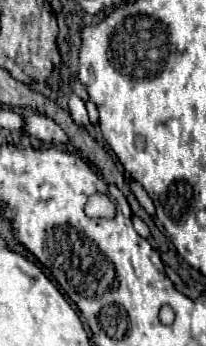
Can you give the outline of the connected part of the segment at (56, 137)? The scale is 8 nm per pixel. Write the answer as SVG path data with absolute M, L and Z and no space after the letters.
M40 113L26 115L24 125L26 125L26 133L42 143L58 145L58 143L66 143L66 139L68 139L58 123L54 123L52 119L48 119L46 115L40 115Z

